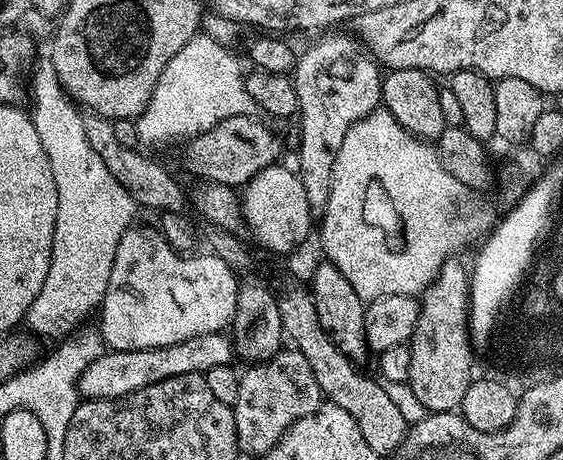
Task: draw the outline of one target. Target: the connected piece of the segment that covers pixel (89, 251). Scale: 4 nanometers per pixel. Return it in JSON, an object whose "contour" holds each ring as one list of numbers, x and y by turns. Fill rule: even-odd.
{"contour":[[51,63,38,65,32,76,30,115,38,130,38,138,42,141,42,150,46,150,46,158,50,158,54,186,58,186,58,218,54,222,50,270,46,270,46,282,42,282,42,290,38,290,38,298,34,298,30,306,26,324,33,328,29,329,37,337,49,336,52,342,56,342,75,331,104,303,118,242,126,229,133,227,135,220,132,219,138,213,138,205,134,198,130,198,126,186,122,186,122,182,118,182,118,178,106,170,106,162,102,162,102,158,98,158,98,154,91,148,86,139,81,109,66,95]]}

